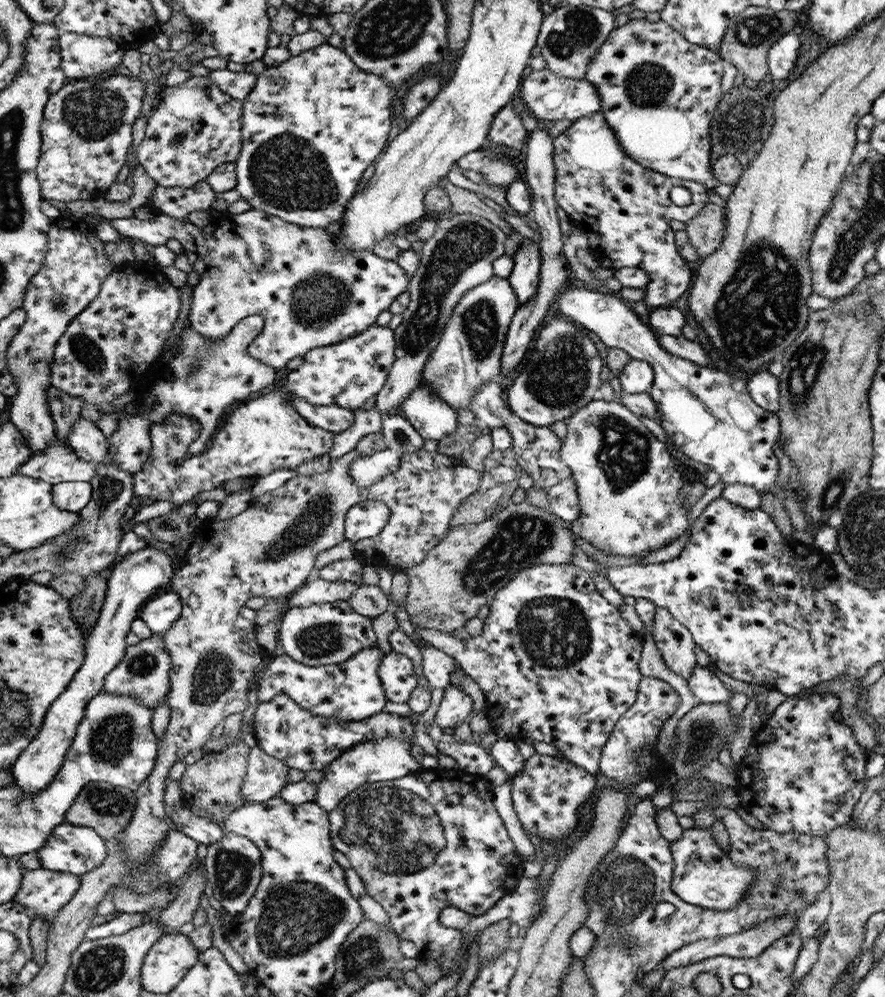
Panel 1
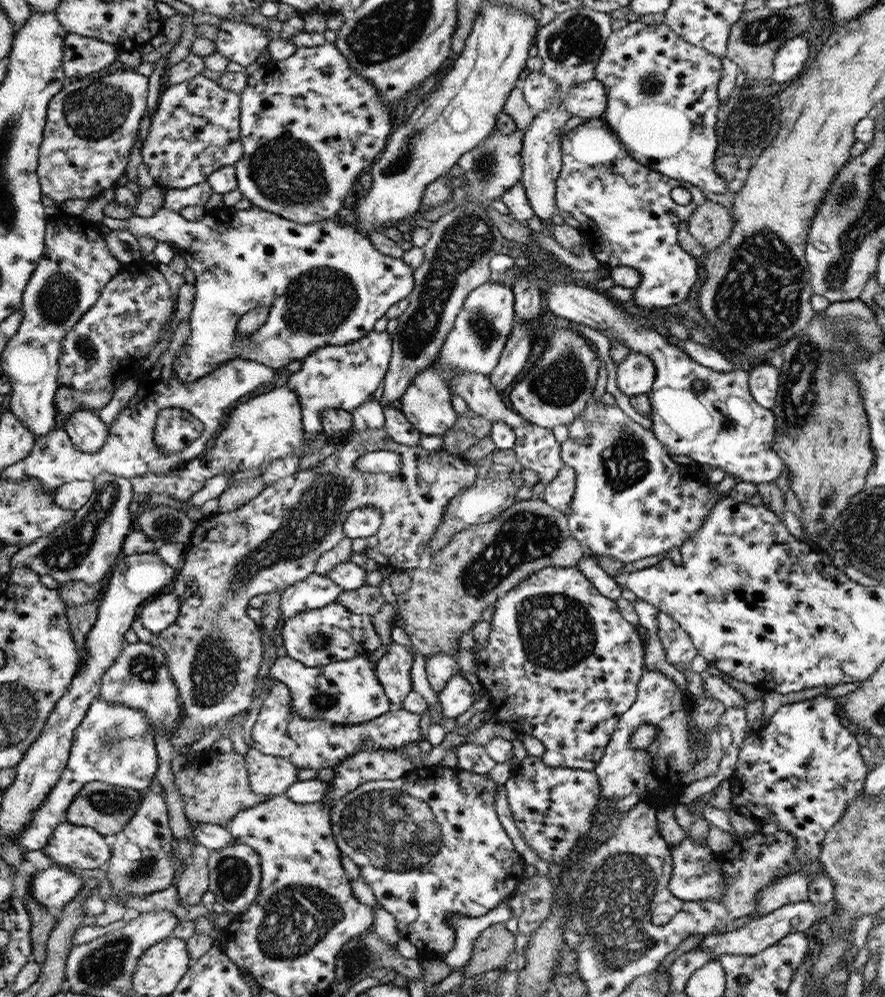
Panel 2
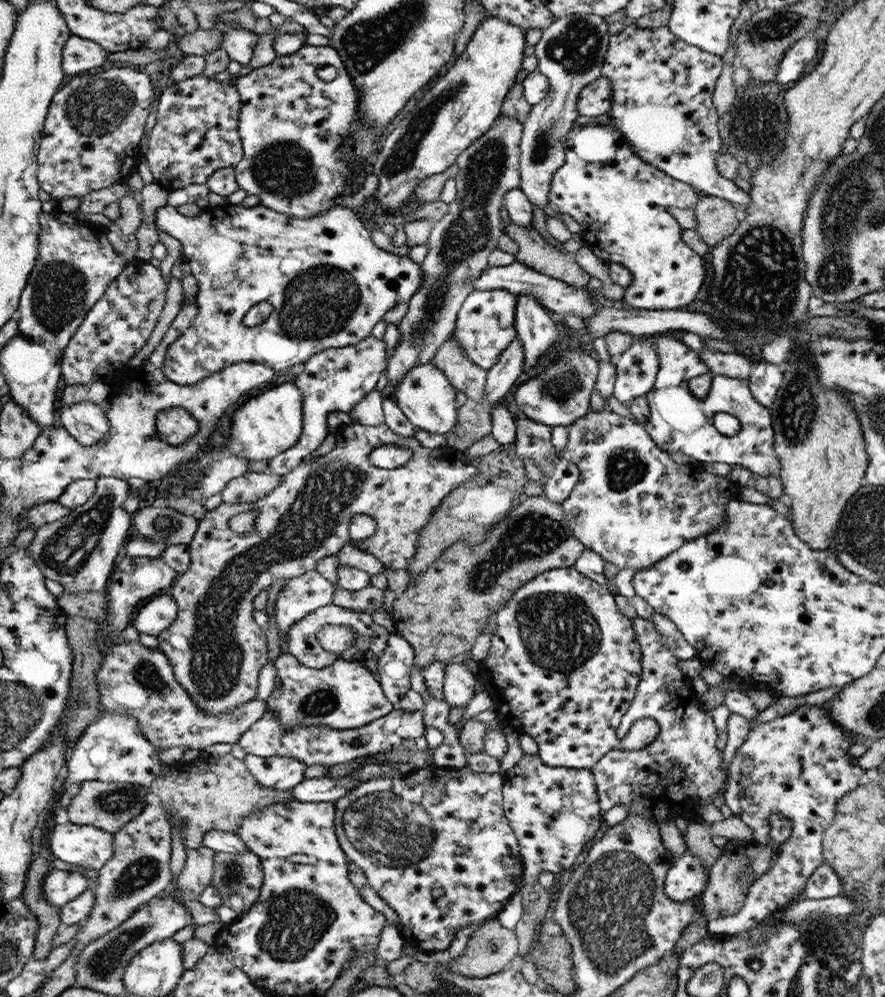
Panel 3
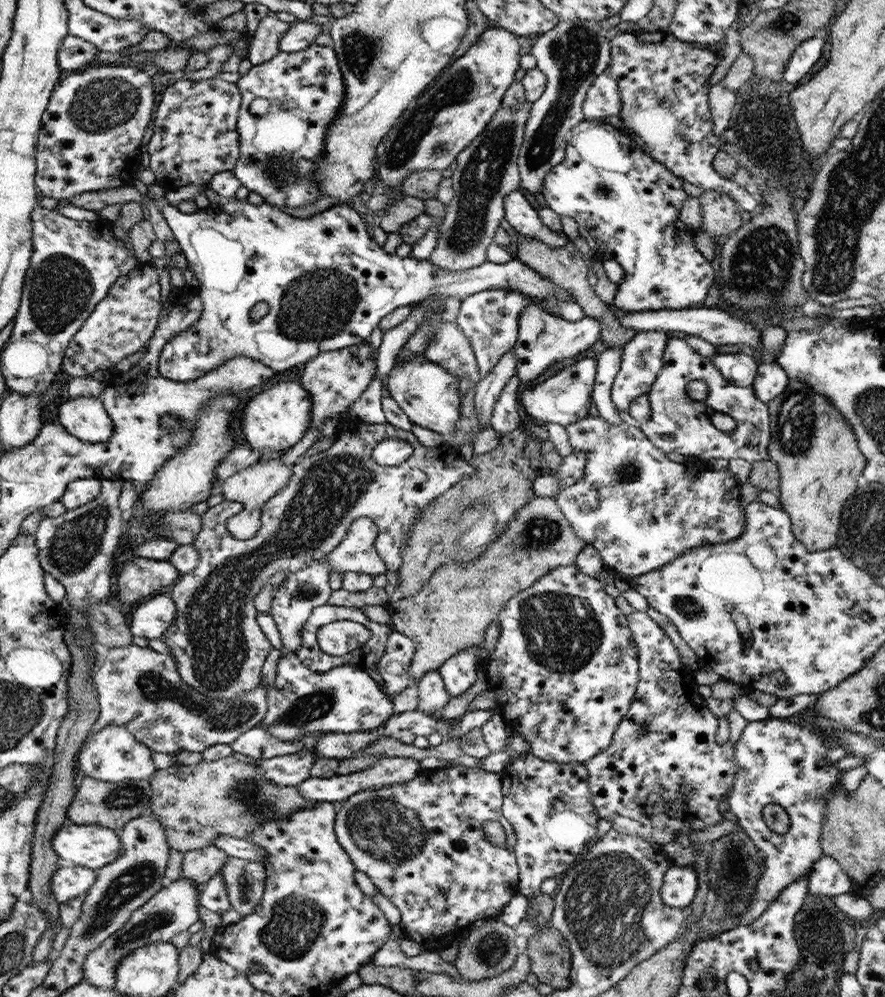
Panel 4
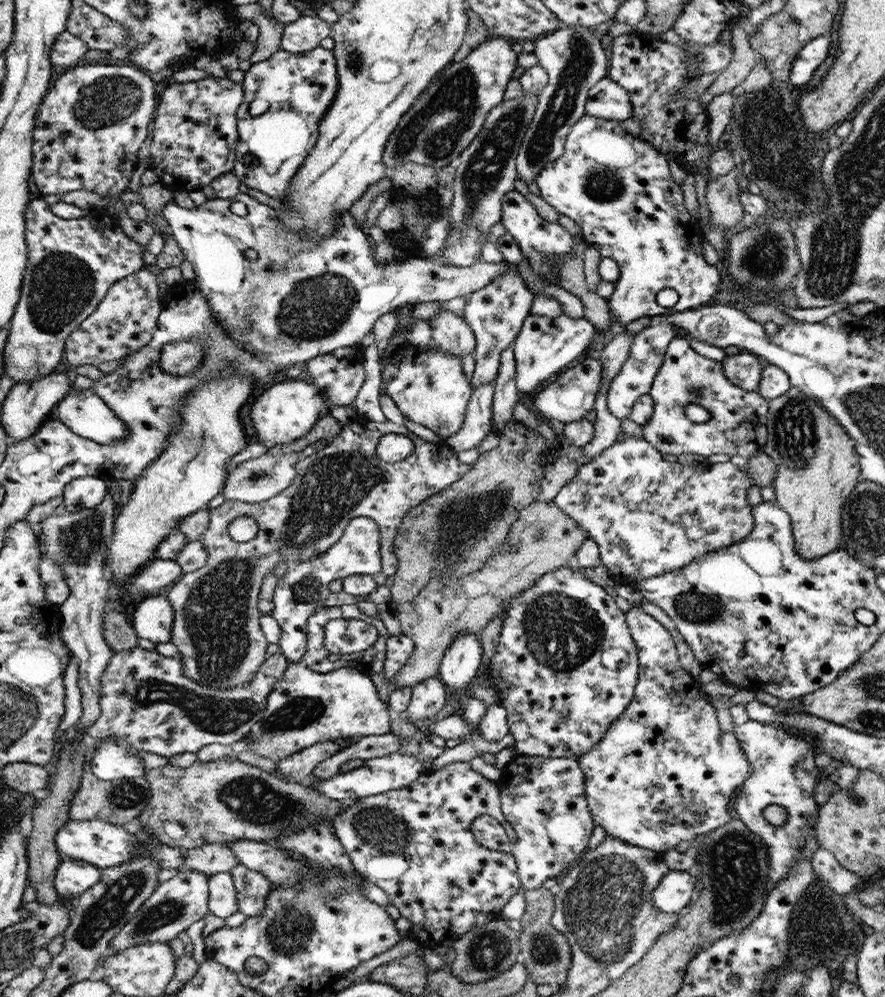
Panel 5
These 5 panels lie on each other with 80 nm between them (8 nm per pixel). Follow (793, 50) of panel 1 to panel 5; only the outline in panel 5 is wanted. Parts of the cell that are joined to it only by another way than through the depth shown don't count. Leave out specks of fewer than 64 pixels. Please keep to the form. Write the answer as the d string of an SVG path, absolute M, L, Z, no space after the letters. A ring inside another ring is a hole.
M822 35L809 40L798 52L798 58L792 64L790 80L792 84L805 89L810 84L814 72L825 61L832 48L832 36Z

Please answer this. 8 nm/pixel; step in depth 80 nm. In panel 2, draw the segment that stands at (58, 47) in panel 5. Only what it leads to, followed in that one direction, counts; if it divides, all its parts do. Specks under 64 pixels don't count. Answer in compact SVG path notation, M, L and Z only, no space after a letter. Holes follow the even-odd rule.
M72 33L66 36L63 54L63 70L69 81L104 71L119 59L119 51L112 43Z

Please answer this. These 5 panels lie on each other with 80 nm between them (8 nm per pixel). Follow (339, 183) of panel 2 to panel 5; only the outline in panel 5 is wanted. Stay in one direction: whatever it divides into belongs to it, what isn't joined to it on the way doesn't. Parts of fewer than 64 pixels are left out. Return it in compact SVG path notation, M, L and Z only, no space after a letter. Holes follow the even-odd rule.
M318 45L306 54L290 53L285 50L276 52L260 63L254 63L244 74L243 87L246 101L237 110L238 144L236 147L236 170L233 172L242 184L254 188L269 197L284 201L288 187L299 172L303 162L319 138L319 125L324 114L330 109L339 91L338 64L334 50L326 50ZM263 99L270 103L268 110L260 116L251 116L248 108L252 101Z

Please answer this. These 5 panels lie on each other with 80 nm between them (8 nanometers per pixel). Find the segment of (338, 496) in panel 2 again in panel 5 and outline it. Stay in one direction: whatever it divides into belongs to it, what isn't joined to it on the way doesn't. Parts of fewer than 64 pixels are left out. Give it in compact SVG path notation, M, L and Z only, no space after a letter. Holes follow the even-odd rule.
M368 420L365 424L348 422L342 425L341 431L333 439L328 440L323 449L298 462L298 477L282 493L258 504L226 500L218 508L210 508L210 526L204 531L204 538L201 540L208 551L208 560L199 570L185 573L184 577L176 582L176 586L172 586L167 597L175 610L171 642L177 645L180 651L178 657L183 662L188 679L216 689L248 685L262 668L268 648L268 640L262 632L258 612L258 592L264 576L270 574L272 568L276 568L282 560L286 560L289 565L292 560L292 565L296 565L331 550L343 537L348 523L353 518L373 518L380 525L382 572L386 576L394 576L399 569L398 556L395 555L396 534L399 533L399 526L403 524L409 509L458 482L471 467L462 463L450 446L424 441L403 424L388 420ZM387 434L407 436L414 443L413 453L398 462L384 462L379 458L377 450L380 440ZM246 515L254 517L259 524L256 538L250 542L235 542L230 538L227 526L234 518Z

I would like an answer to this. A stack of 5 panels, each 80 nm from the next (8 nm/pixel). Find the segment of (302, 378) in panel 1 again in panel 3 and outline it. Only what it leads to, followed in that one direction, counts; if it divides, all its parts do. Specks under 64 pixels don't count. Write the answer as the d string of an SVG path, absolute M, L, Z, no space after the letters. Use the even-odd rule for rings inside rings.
M368 337L356 345L339 349L326 349L316 353L304 363L304 371L292 381L303 391L304 429L299 443L269 460L269 468L275 474L288 474L303 462L304 456L318 448L328 434L326 418L335 411L349 413L368 393L376 388L380 374L387 369L389 355L386 342L380 338Z

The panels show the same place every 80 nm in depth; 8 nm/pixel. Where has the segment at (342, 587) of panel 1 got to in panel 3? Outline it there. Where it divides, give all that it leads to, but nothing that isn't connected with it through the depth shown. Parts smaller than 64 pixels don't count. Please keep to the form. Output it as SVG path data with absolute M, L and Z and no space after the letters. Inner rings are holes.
M316 570L287 581L278 593L274 608L274 618L283 641L290 634L292 625L317 609L333 604L335 589L335 585Z

